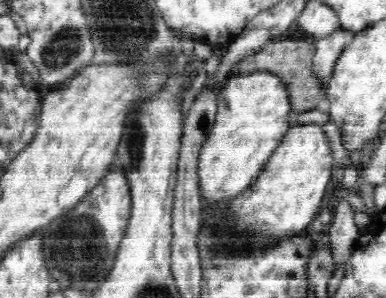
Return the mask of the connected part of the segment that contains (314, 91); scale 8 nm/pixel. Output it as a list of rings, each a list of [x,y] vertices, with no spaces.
[[[272,41],[268,42],[262,49],[243,57],[236,65],[239,71],[238,75],[250,74],[253,72],[268,71],[275,74],[279,81],[283,83],[284,89],[287,90],[288,101],[295,112],[309,111],[317,107],[324,107],[327,99],[328,86],[321,84],[319,78],[313,72],[313,57],[315,55],[316,45],[314,41]]]

